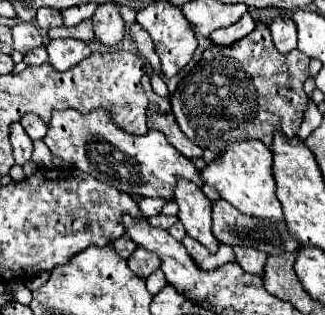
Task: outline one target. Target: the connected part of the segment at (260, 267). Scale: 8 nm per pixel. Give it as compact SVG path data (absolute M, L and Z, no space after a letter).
M234 247L236 253L236 261L244 267L244 271L254 273L254 275L262 275L264 273L264 265L266 265L266 255L254 249L240 249Z

